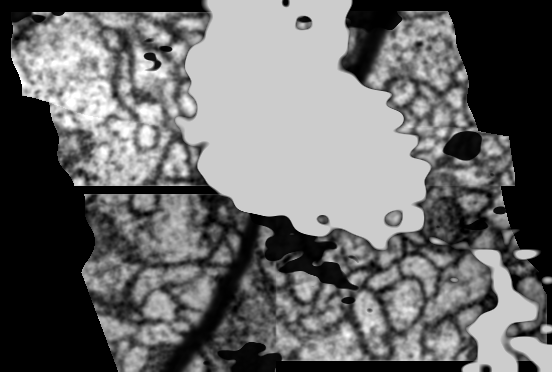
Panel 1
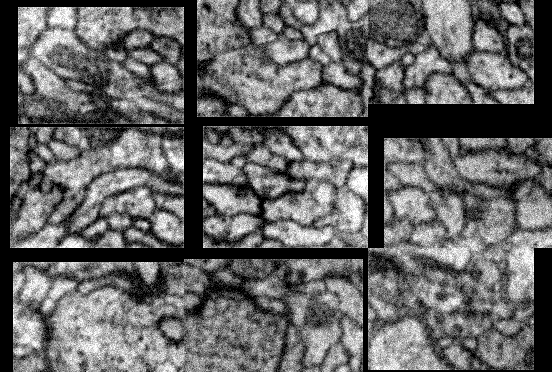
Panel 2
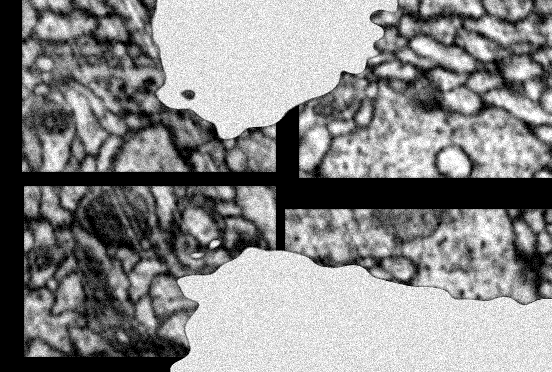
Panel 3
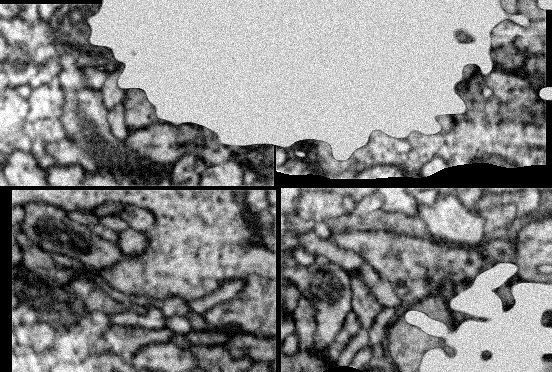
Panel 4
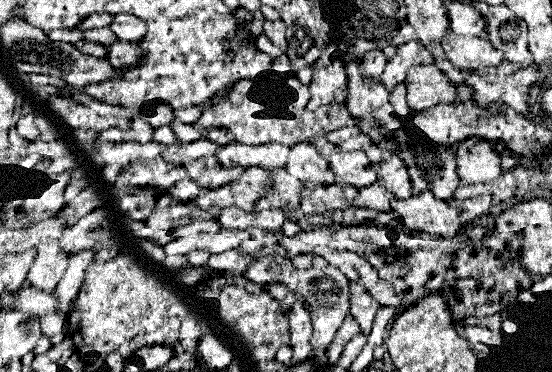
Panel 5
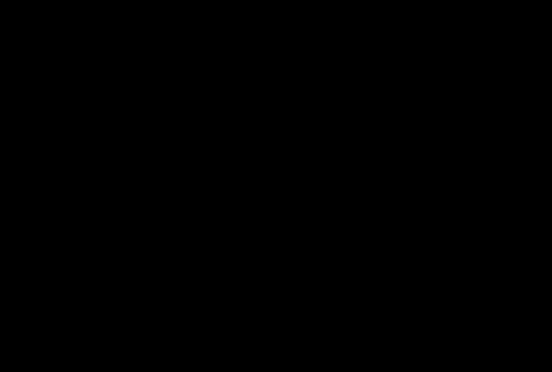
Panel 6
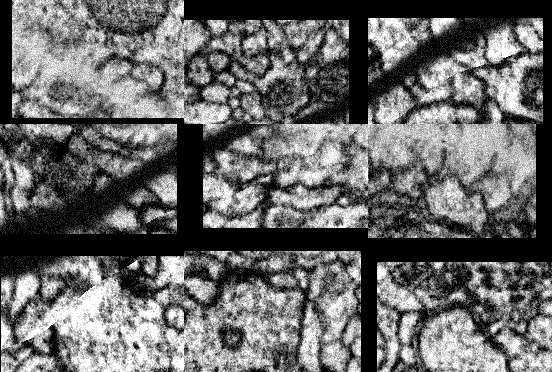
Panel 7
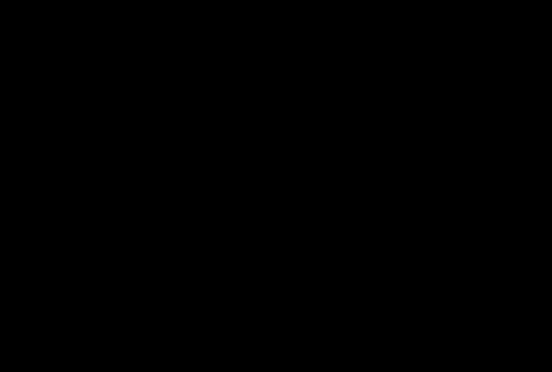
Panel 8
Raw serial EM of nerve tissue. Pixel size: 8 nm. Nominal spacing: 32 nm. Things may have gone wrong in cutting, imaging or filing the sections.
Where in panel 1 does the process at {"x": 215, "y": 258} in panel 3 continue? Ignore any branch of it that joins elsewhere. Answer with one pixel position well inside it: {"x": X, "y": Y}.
{"x": 444, "y": 339}

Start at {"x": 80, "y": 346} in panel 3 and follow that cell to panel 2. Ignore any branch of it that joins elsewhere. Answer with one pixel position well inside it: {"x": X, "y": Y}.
{"x": 412, "y": 174}

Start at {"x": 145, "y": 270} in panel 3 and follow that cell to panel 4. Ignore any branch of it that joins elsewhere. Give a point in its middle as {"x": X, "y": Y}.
{"x": 114, "y": 92}

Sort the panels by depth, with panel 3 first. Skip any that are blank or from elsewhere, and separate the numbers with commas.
3, 4, 5, 2, 7, 1

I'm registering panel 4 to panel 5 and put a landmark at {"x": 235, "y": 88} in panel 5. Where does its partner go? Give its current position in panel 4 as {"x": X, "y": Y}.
{"x": 245, "y": 285}

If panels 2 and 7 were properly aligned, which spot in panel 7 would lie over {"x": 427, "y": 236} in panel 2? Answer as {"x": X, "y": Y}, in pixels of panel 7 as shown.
{"x": 404, "y": 181}

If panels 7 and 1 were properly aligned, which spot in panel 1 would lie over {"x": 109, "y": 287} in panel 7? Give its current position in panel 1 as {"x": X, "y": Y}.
{"x": 108, "y": 63}

